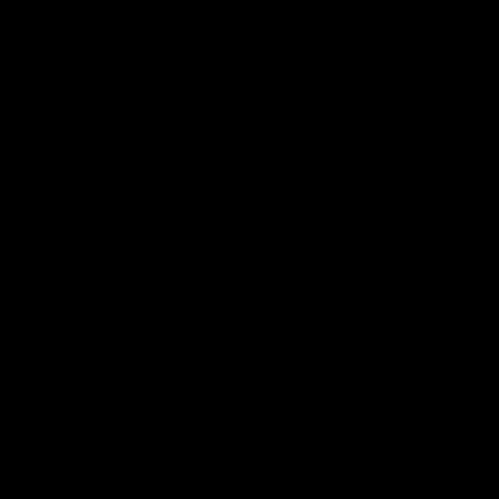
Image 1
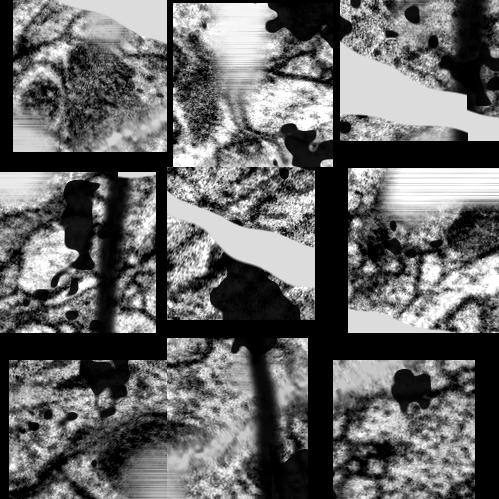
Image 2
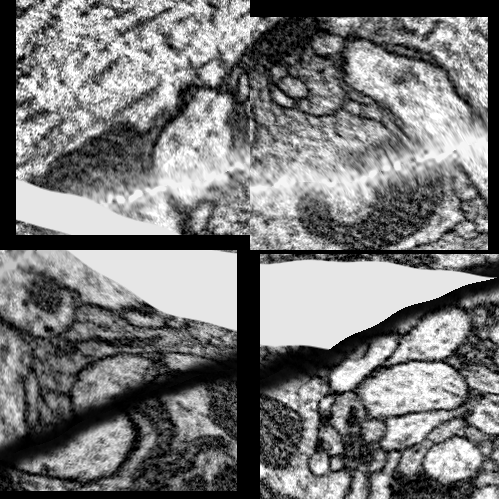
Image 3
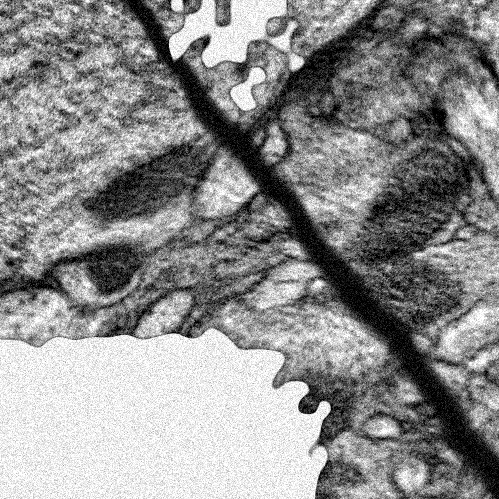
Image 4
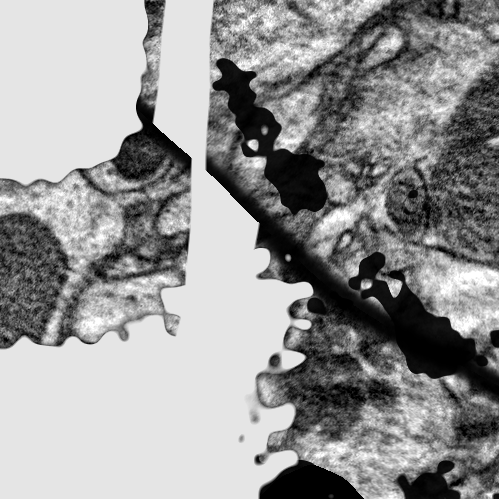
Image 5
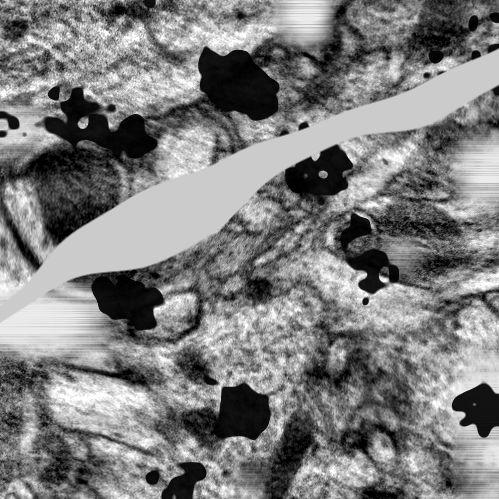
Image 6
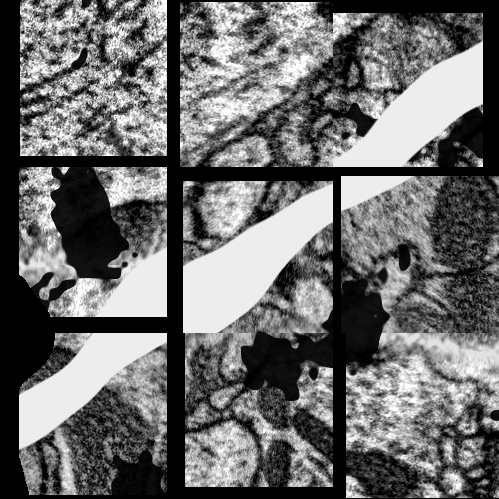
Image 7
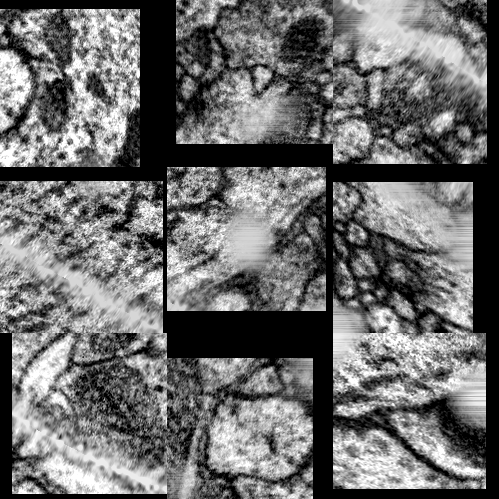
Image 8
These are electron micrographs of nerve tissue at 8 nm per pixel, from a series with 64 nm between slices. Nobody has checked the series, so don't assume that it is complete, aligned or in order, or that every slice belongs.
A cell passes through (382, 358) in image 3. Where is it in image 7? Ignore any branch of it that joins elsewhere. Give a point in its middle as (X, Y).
(469, 426)

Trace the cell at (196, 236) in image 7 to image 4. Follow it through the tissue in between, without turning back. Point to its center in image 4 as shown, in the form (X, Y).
(200, 230)

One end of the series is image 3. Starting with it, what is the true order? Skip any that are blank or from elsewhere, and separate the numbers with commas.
3, 4, 5, 7, 8, 6, 2

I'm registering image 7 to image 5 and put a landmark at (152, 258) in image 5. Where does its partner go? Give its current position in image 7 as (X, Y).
(219, 406)

